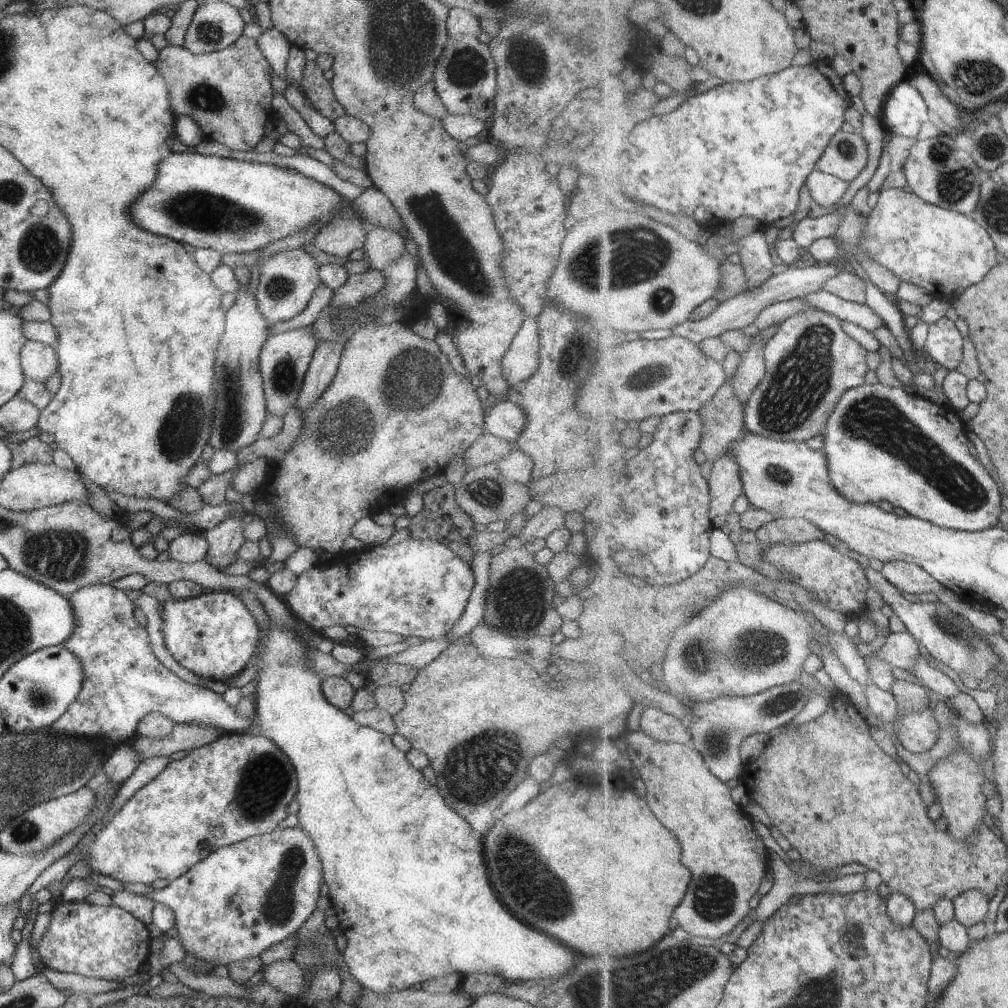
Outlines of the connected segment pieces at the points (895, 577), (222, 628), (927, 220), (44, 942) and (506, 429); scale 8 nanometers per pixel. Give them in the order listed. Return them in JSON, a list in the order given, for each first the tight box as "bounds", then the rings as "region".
[{"bounds":[881,561,945,595],"region":[[[893,561],[884,563],[881,572],[893,586],[912,595],[937,595],[945,588],[934,576],[931,576],[930,572],[918,564]]]},{"bounds":[158,590,259,684],"region":[[[207,590],[207,592],[203,592],[196,597],[161,601],[158,605],[160,617],[163,619],[160,631],[165,648],[177,664],[198,677],[220,680],[226,684],[226,680],[239,674],[257,648],[256,642],[259,636],[257,624],[241,599],[238,596],[231,595],[230,591]]]},{"bounds":[858,188,1000,301],"region":[[[901,188],[880,192],[868,220],[863,240],[858,246],[862,250],[860,254],[888,268],[902,281],[924,288],[934,298],[952,301],[968,288],[978,285],[999,262],[1000,254],[993,237],[972,217],[928,203],[917,194]]]},{"bounds":[35,902,150,982],"region":[[[58,902],[55,910],[52,908],[49,926],[35,946],[42,968],[59,972],[77,973],[84,977],[106,981],[123,982],[124,978],[139,973],[139,966],[150,955],[150,940],[147,927],[137,918],[122,908],[99,906],[87,902]]]},{"bounds":[482,400,526,443],"region":[[[505,400],[493,404],[482,420],[484,432],[513,443],[523,430],[525,417],[526,412],[515,403]]]}]

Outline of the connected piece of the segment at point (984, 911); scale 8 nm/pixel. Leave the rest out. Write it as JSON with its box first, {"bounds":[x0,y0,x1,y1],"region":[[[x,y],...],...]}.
{"bounds":[953,889,990,927],"region":[[[971,889],[953,899],[956,919],[966,927],[985,922],[990,918],[990,898],[981,889]]]}

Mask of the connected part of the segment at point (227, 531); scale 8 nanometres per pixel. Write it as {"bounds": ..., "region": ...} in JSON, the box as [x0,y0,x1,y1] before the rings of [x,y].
{"bounds":[201,515,243,570],"region":[[[231,515],[221,520],[210,530],[203,530],[201,534],[208,540],[208,551],[204,556],[205,562],[220,570],[234,562],[233,554],[243,544],[243,525],[239,515]]]}

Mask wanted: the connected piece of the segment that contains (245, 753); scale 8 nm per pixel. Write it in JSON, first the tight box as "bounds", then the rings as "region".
{"bounds":[80,732,298,885],"region":[[[225,732],[220,734],[213,742],[187,751],[187,754],[183,758],[176,761],[169,761],[167,766],[151,782],[138,788],[111,817],[111,820],[99,832],[96,832],[94,840],[88,844],[80,860],[87,860],[91,873],[103,874],[109,876],[109,878],[115,878],[115,880],[119,880],[122,883],[141,882],[141,884],[149,885],[153,880],[161,880],[161,878],[172,881],[184,872],[187,872],[195,863],[198,863],[203,857],[211,854],[215,849],[255,835],[259,836],[271,832],[278,826],[279,821],[288,815],[286,808],[289,801],[294,797],[297,787],[298,780],[291,761],[273,741],[270,741],[262,735],[248,736],[242,732]]]}

